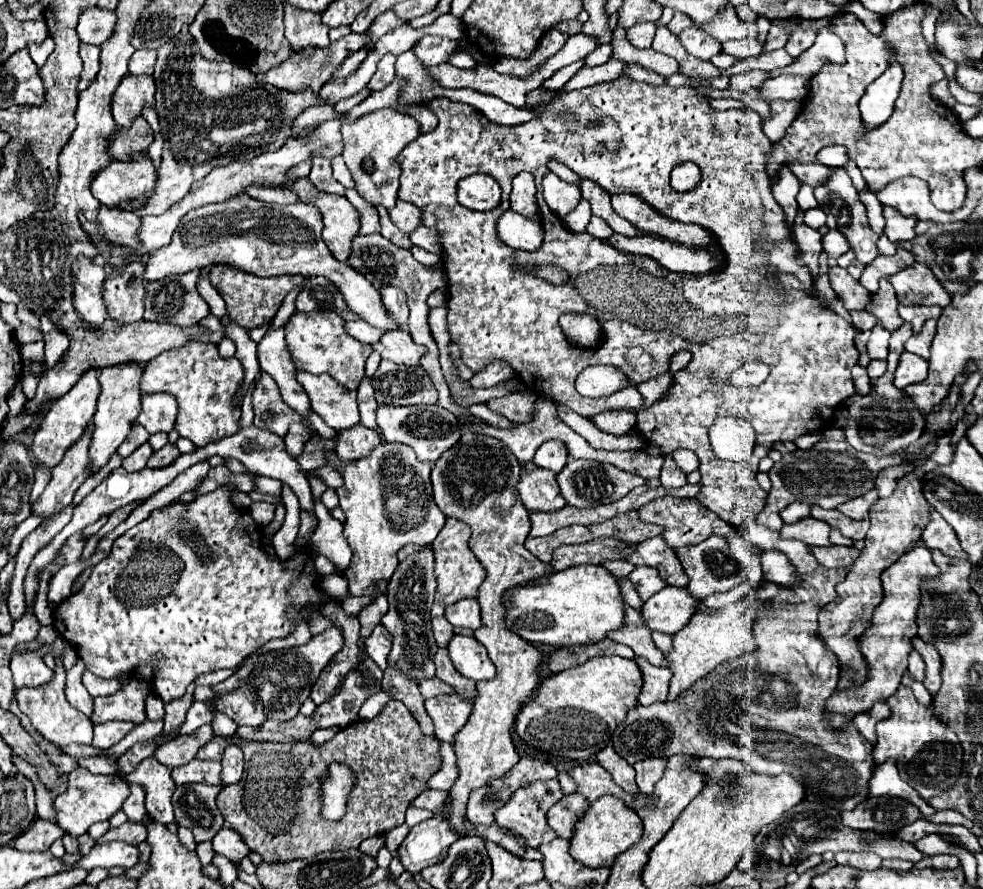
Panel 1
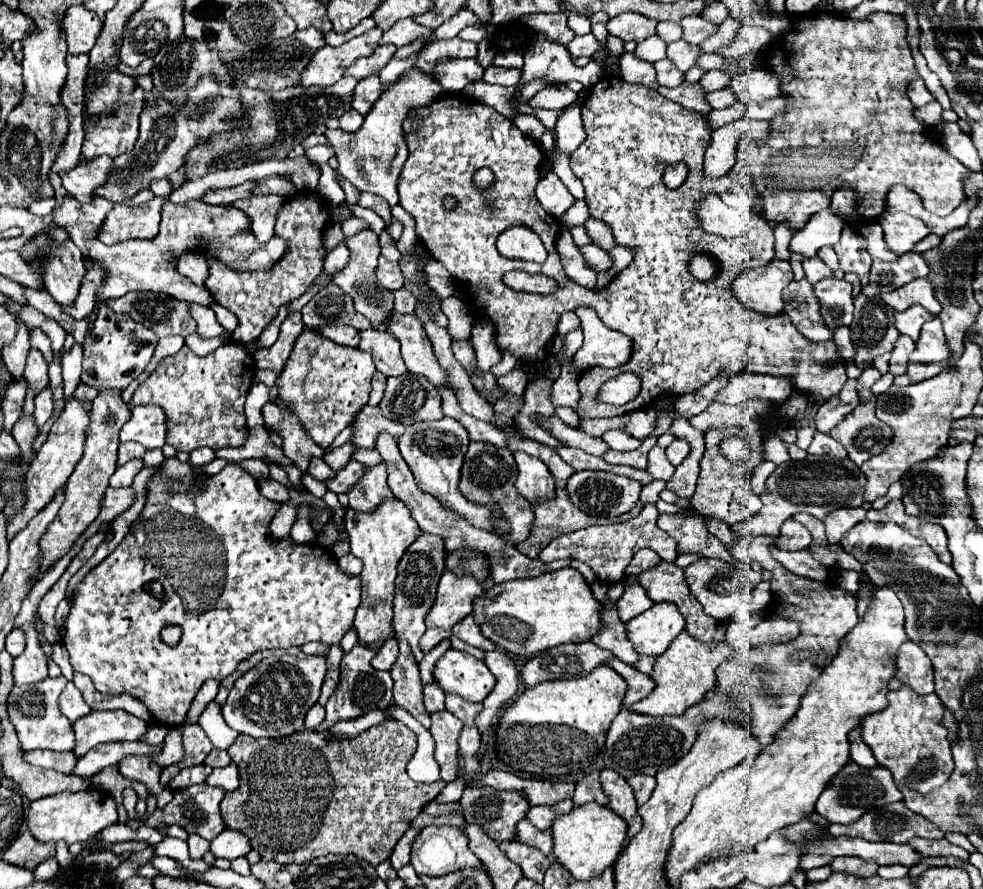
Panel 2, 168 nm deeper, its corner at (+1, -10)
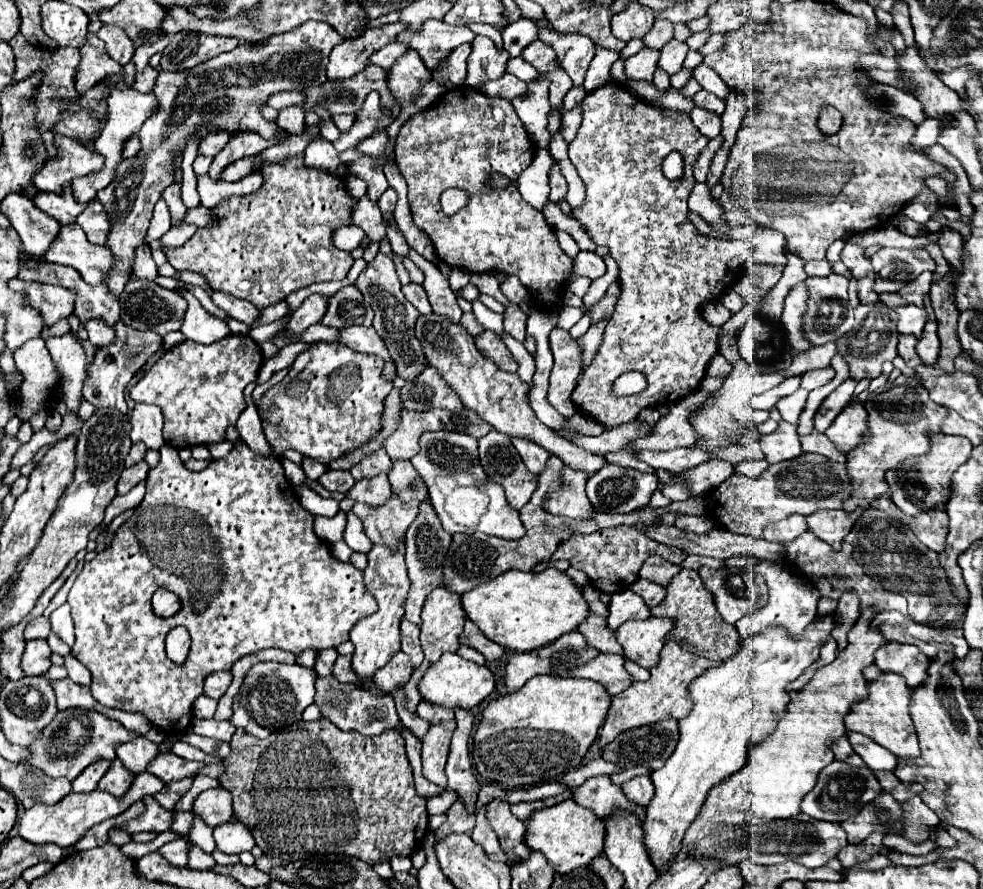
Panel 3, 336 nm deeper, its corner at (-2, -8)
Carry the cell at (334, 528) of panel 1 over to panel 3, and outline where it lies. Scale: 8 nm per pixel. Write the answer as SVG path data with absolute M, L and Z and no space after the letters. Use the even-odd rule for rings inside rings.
M257 380L250 383L244 390L245 399L247 402L244 413L240 413L238 421L236 421L236 429L242 437L242 441L250 447L250 451L254 453L260 453L260 455L270 455L270 445L264 437L264 429L262 429L262 421L260 421L260 415L256 411L256 407L251 400L252 391L257 386Z

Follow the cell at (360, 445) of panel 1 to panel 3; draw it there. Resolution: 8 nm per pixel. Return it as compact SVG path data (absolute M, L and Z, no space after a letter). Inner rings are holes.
M396 493L390 495L390 499L380 505L380 509L372 509L370 505L354 505L354 513L360 517L364 531L372 543L382 545L396 545L400 537L404 537L406 529L418 515L418 501L400 501Z

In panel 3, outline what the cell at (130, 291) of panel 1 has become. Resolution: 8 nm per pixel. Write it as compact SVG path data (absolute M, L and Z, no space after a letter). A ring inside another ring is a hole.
M122 321L112 325L112 329L116 333L116 339L110 345L98 347L94 361L86 371L82 395L94 407L116 407L122 413L126 413L128 409L126 409L126 401L124 401L124 389L126 389L128 381L136 375L136 371L162 347L162 337L154 331L132 329L130 325L124 325Z

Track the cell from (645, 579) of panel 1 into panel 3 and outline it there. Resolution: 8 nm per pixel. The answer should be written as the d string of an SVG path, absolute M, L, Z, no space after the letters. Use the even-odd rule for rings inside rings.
M630 589L612 593L610 599L610 615L608 615L608 627L618 629L622 623L630 619L648 619L650 609L644 605L644 599Z

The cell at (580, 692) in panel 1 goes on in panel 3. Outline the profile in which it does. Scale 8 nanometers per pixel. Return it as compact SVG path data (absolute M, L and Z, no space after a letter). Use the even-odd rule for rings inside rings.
M552 675L532 677L522 689L502 695L484 709L472 743L472 761L478 775L506 789L560 781L568 771L582 765L608 715L608 703L612 703L612 695L600 681Z

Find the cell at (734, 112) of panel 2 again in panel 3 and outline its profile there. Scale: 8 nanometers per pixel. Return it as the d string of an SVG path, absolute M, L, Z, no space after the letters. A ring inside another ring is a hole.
M694 107L692 113L690 113L690 117L692 117L694 125L700 129L700 133L706 135L708 139L720 135L720 115L718 113Z

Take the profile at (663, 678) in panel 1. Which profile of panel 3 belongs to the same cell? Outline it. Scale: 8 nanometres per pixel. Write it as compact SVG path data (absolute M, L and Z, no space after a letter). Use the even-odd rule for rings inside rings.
M600 653L586 665L574 669L570 675L604 683L608 687L610 695L622 693L624 689L628 689L634 683L632 675L624 669L624 657L612 655L612 653Z

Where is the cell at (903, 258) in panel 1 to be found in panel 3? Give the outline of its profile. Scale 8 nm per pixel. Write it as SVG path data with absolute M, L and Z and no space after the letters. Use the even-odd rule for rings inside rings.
M884 247L878 249L870 261L876 275L876 283L874 283L876 293L902 289L908 281L916 279L922 271L936 271L934 259L924 249L910 251L910 249Z

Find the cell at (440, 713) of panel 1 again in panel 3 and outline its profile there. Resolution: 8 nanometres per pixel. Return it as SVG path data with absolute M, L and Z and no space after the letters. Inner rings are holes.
M444 721L442 725L432 725L422 739L422 763L424 763L424 777L438 787L446 787L448 777L444 773L448 747L452 733L456 729L456 721Z

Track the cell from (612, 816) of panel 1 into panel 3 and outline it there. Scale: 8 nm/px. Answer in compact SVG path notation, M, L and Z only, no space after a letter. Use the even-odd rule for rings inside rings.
M566 799L550 809L540 809L532 813L526 821L526 845L532 851L540 851L556 873L570 873L580 867L588 867L594 857L604 851L606 823L600 821L592 811L576 805L576 801Z

